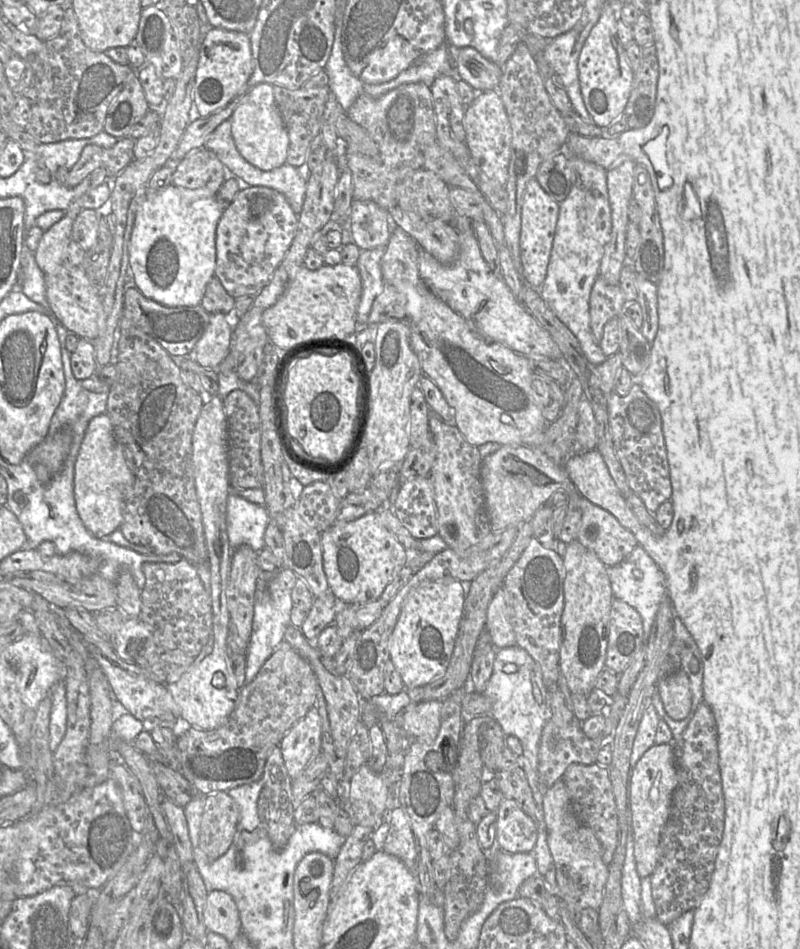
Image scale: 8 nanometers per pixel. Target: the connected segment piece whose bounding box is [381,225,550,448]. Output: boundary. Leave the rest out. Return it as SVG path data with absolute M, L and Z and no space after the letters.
M393 225L381 260L382 275L384 284L391 284L395 287L414 287L421 297L421 318L416 323L409 324L410 346L419 360L422 374L435 383L451 408L454 425L465 440L477 448L489 442L495 442L501 446L536 447L543 444L544 433L550 423L547 423L533 398L534 373L530 368L528 357L514 352L503 344L487 341L478 335L460 314L435 295L419 275L419 248L417 242L410 235Z

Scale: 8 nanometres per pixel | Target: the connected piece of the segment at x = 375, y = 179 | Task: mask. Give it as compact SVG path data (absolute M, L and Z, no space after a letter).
M408 83L380 97L361 95L346 111L377 144L377 156L348 153L347 168L353 178L354 200L373 201L388 210L396 203L396 186L406 175L424 167L424 150L436 142L436 119L431 89L425 83Z

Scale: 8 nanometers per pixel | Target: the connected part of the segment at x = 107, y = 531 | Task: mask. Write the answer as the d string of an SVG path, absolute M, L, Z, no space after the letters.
M107 413L95 416L87 426L75 464L74 499L85 528L96 538L104 539L120 529L123 510L134 478L123 450L115 439Z

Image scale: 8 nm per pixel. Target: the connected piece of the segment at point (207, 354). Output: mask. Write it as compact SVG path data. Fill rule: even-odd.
M216 312L210 313L209 324L196 343L193 358L204 368L217 370L232 347L234 318Z

